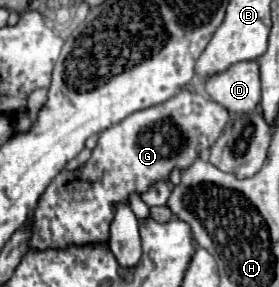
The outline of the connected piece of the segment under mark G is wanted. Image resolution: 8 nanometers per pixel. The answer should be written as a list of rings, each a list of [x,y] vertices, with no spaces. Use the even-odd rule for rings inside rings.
[[[182,90],[164,104],[132,112],[120,124],[100,134],[92,158],[78,172],[60,172],[42,194],[32,216],[32,248],[64,248],[68,244],[106,242],[112,204],[128,202],[132,192],[146,192],[156,180],[168,180],[172,168],[188,168],[202,150],[210,148],[230,122],[220,104]]]

